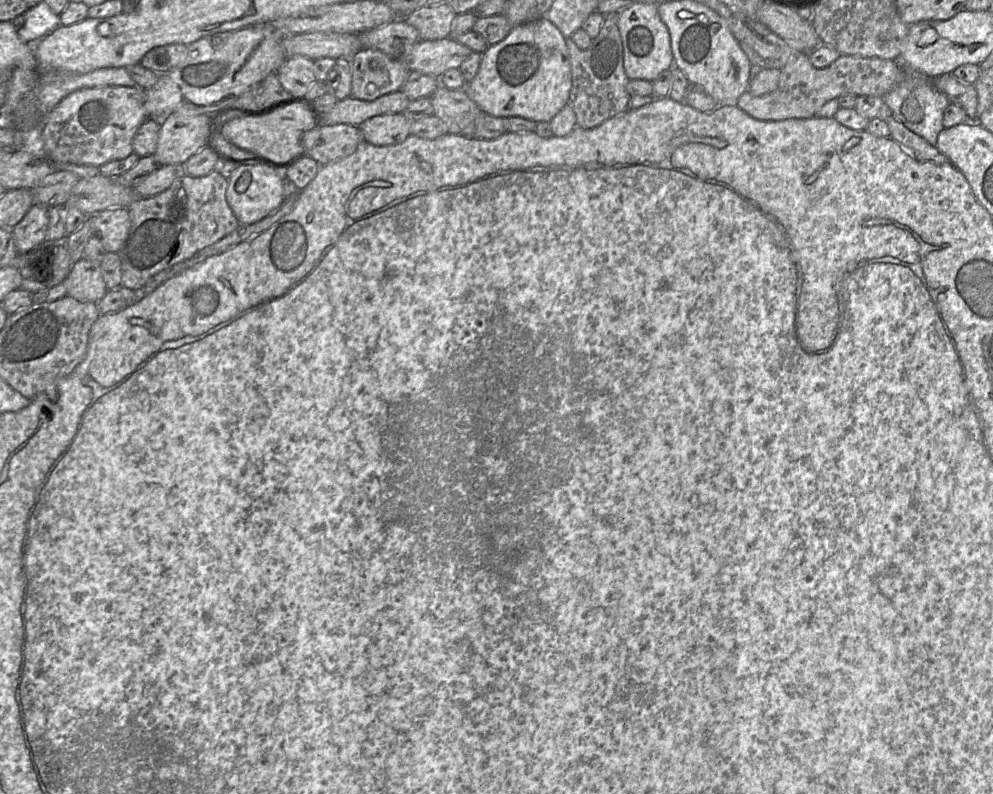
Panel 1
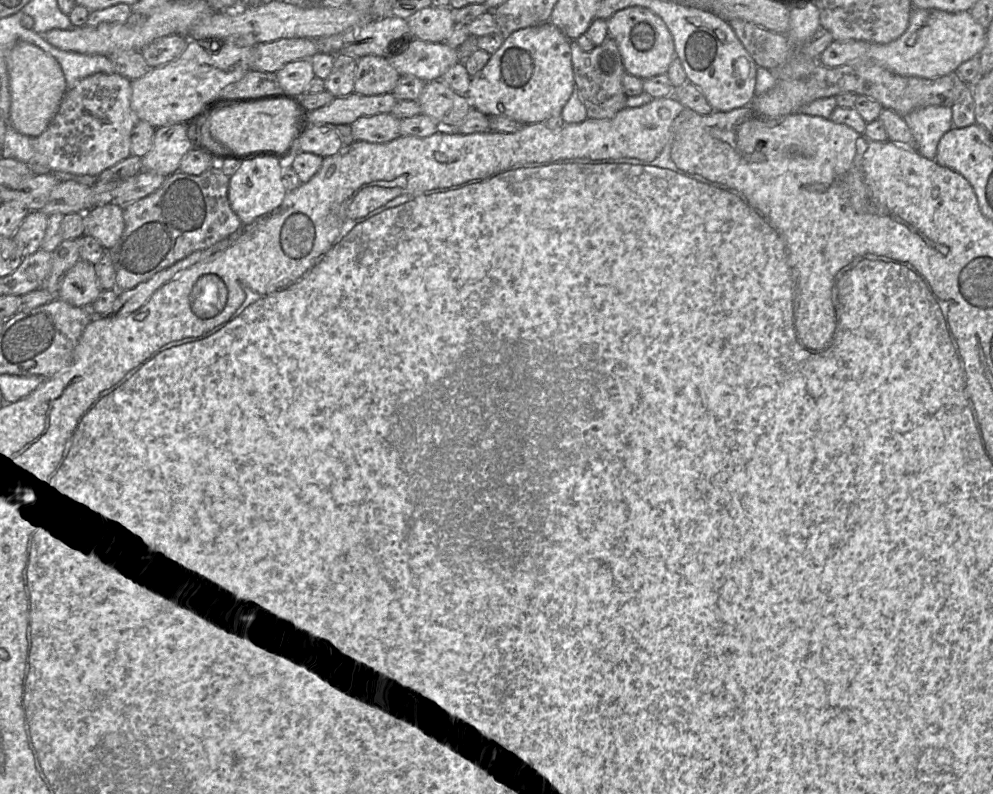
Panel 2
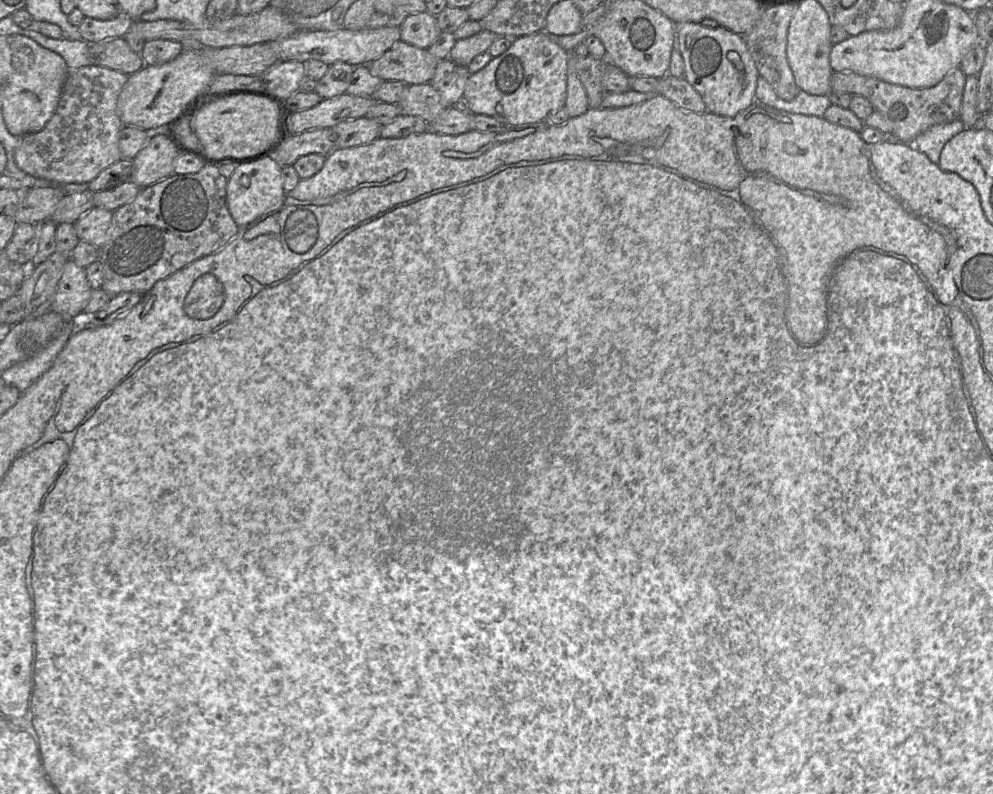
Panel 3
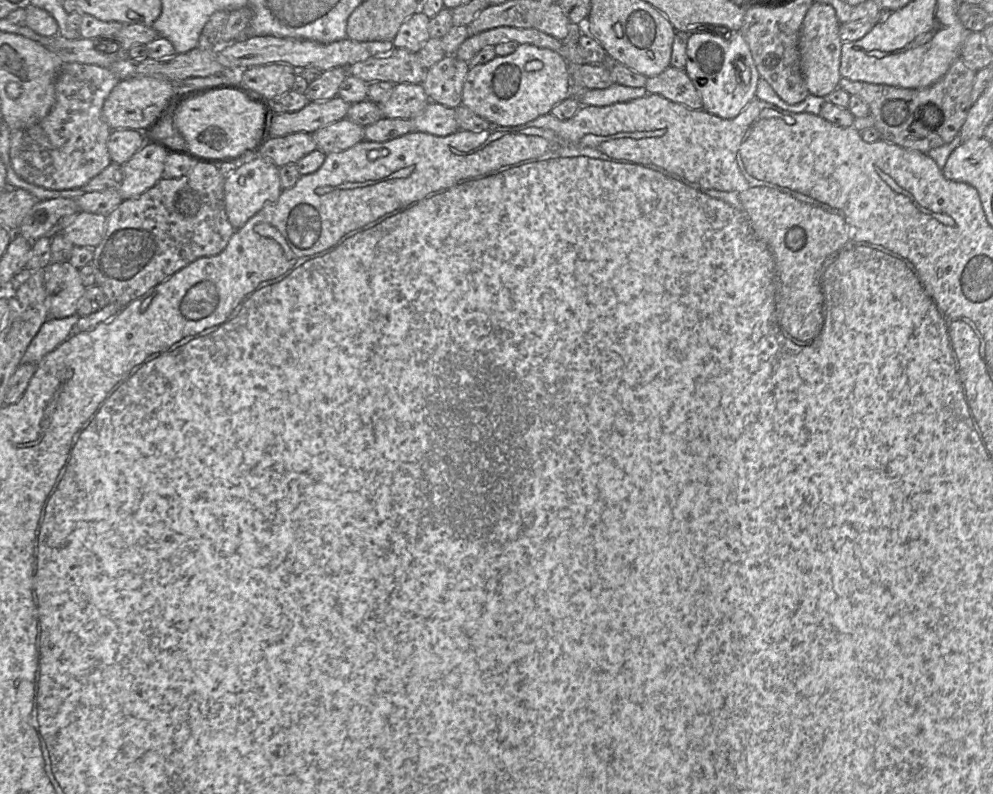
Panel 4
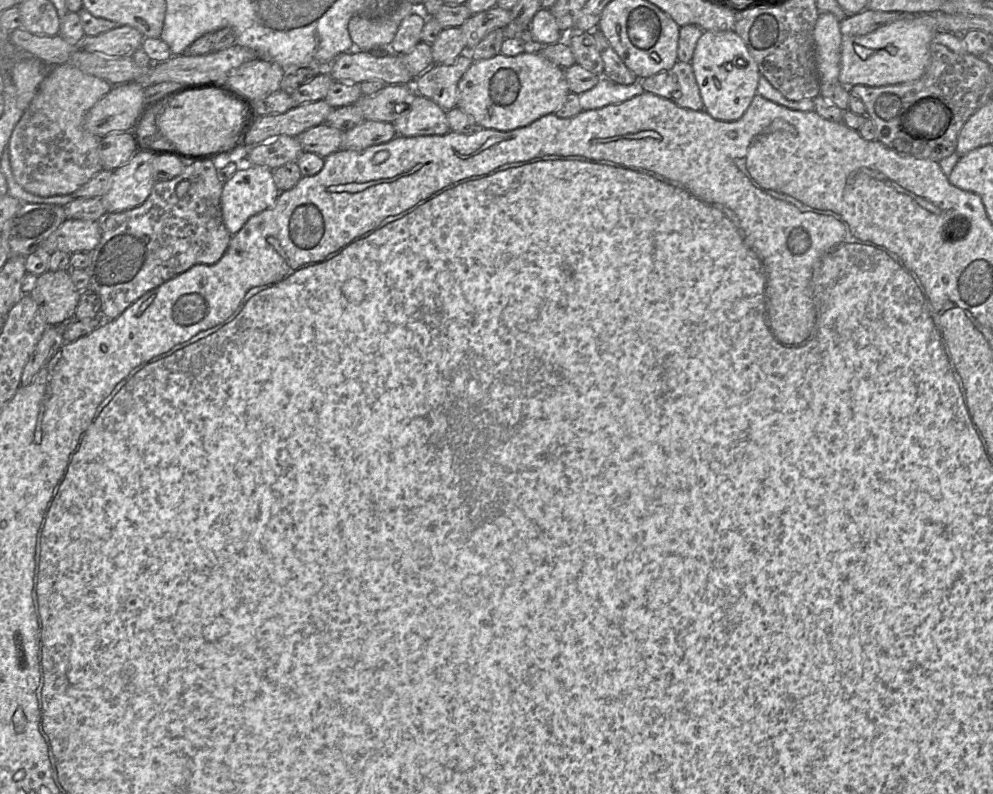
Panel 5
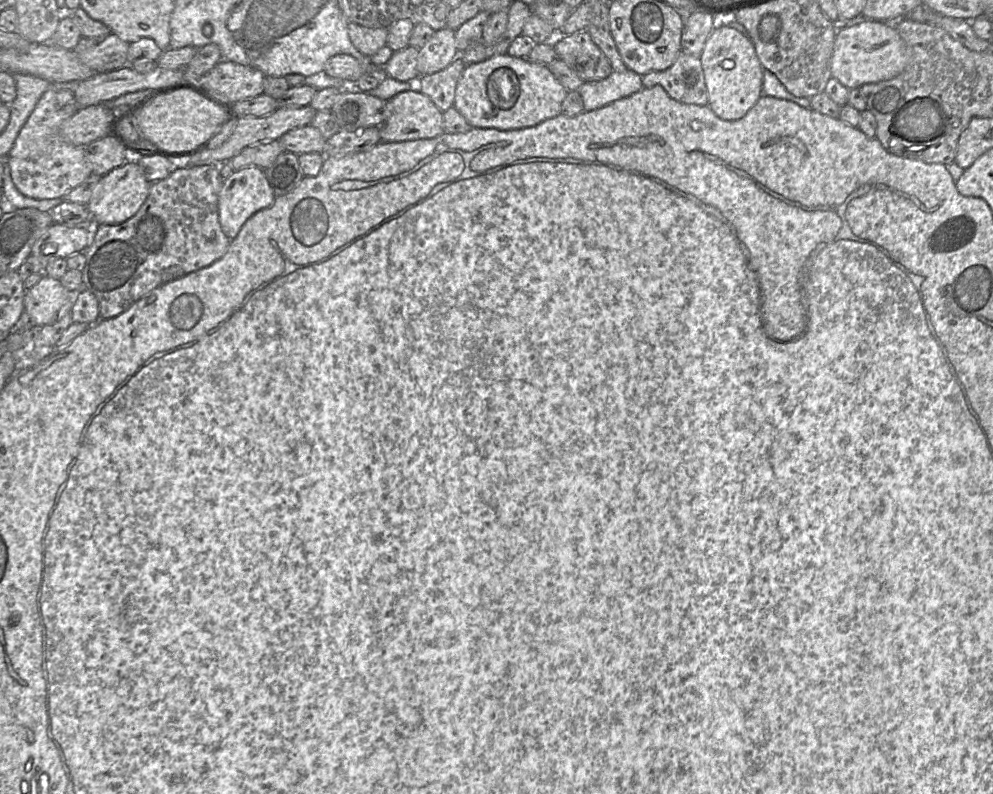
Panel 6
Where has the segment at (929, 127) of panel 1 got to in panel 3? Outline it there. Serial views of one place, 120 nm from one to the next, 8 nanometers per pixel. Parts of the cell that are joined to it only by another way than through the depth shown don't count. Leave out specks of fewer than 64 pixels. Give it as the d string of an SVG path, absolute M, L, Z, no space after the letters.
M960 119L946 124L937 124L919 134L913 141L914 147L923 152L931 162L938 165L941 151L951 138L965 130Z

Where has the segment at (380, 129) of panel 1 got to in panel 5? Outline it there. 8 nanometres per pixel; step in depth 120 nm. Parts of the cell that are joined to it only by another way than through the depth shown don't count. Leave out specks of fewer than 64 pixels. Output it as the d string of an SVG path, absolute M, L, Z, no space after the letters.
M326 123L306 130L297 136L303 152L315 153L323 158L342 149L342 131Z

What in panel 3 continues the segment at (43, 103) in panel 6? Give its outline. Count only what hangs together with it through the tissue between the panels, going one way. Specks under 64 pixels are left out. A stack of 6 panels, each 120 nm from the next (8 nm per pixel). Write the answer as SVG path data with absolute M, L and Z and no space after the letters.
M98 65L69 70L69 76L65 81L58 107L52 118L40 132L19 138L14 154L17 166L31 176L64 185L89 183L104 169L121 160L119 138L124 124L118 114L118 97L128 76Z

